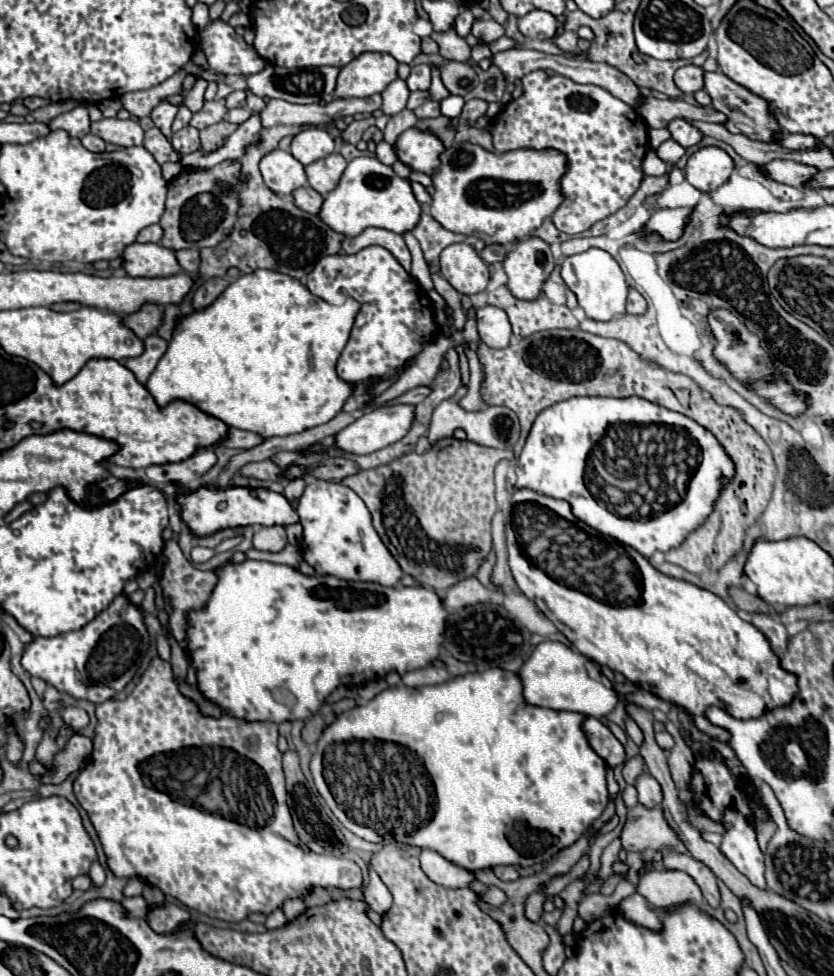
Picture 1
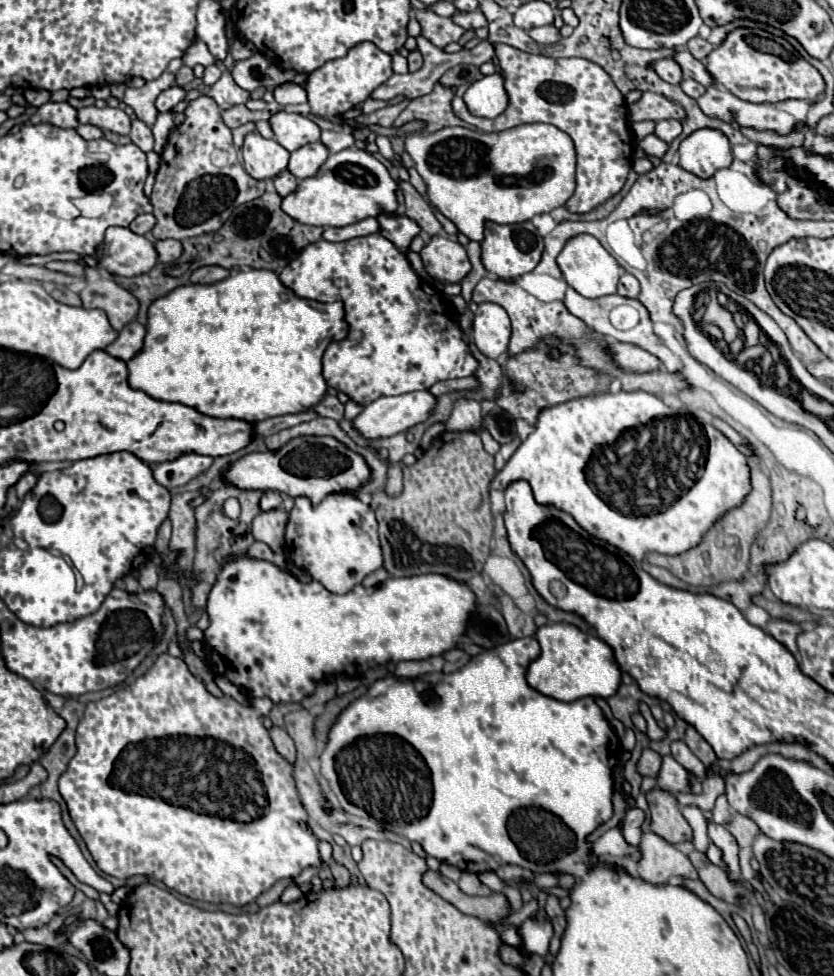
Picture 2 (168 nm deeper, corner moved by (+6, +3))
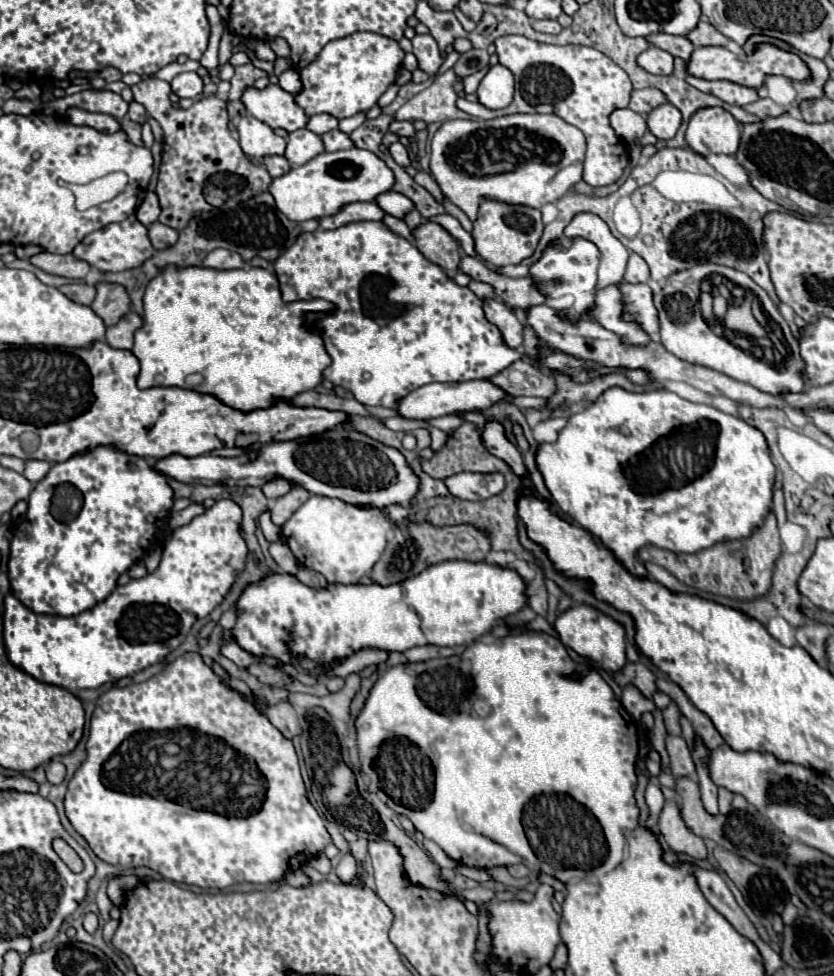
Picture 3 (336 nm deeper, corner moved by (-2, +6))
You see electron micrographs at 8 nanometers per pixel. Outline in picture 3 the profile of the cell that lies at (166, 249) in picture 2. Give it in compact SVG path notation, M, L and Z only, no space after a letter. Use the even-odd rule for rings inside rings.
M159 221L149 227L149 239L151 239L155 249L173 247L173 243L177 243L177 235L179 233L175 229L171 229L171 227L167 227L167 225L159 223Z

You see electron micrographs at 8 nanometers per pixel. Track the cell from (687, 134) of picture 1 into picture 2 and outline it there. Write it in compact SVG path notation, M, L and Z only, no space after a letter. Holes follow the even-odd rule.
M659 120L659 122L655 122L653 134L669 144L673 138L677 138L681 134L681 122L679 120Z

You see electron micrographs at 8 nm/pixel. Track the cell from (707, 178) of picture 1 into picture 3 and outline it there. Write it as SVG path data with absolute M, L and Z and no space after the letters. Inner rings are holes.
M705 107L699 109L687 127L687 145L697 155L735 155L741 139L739 123L733 115L721 107Z

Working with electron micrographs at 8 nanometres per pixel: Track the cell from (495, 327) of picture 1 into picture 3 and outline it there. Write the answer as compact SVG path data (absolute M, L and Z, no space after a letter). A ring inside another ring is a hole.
M485 299L483 311L485 311L487 321L491 321L493 325L499 327L507 347L517 349L523 343L523 325L519 323L519 319L511 307L507 307L505 303L501 303L497 299Z

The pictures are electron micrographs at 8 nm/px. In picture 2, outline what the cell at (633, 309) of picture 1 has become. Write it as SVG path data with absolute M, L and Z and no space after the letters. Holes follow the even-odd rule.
M623 272L619 286L617 286L617 292L627 298L637 298L639 296L639 280L631 272Z

